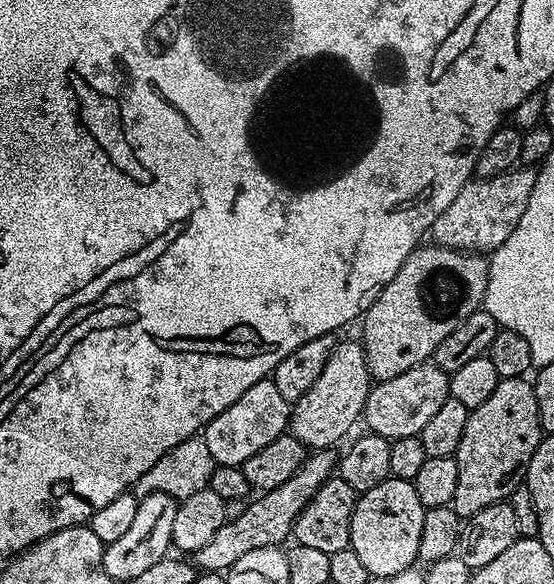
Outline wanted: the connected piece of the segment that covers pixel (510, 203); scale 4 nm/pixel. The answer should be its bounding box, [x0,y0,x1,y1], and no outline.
[429,168,535,252]

